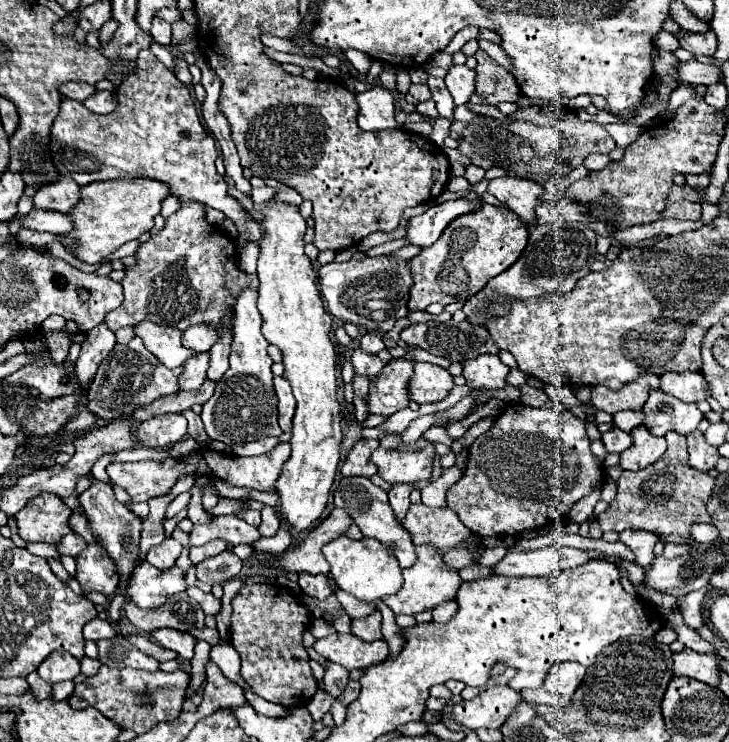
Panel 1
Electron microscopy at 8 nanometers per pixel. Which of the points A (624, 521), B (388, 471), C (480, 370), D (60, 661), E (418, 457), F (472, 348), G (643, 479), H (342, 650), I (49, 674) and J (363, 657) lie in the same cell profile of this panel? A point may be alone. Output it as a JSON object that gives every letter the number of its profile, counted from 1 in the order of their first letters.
{"A":1,"B":2,"C":3,"D":4,"E":2,"F":5,"G":1,"H":6,"I":4,"J":6}

